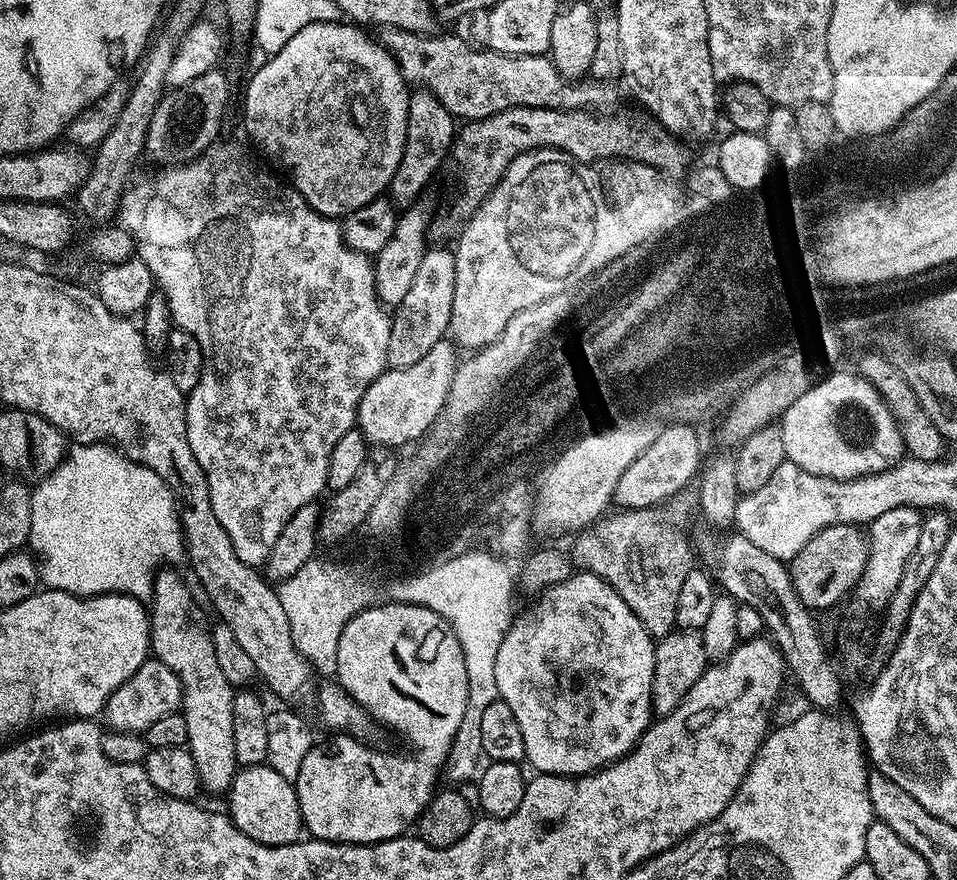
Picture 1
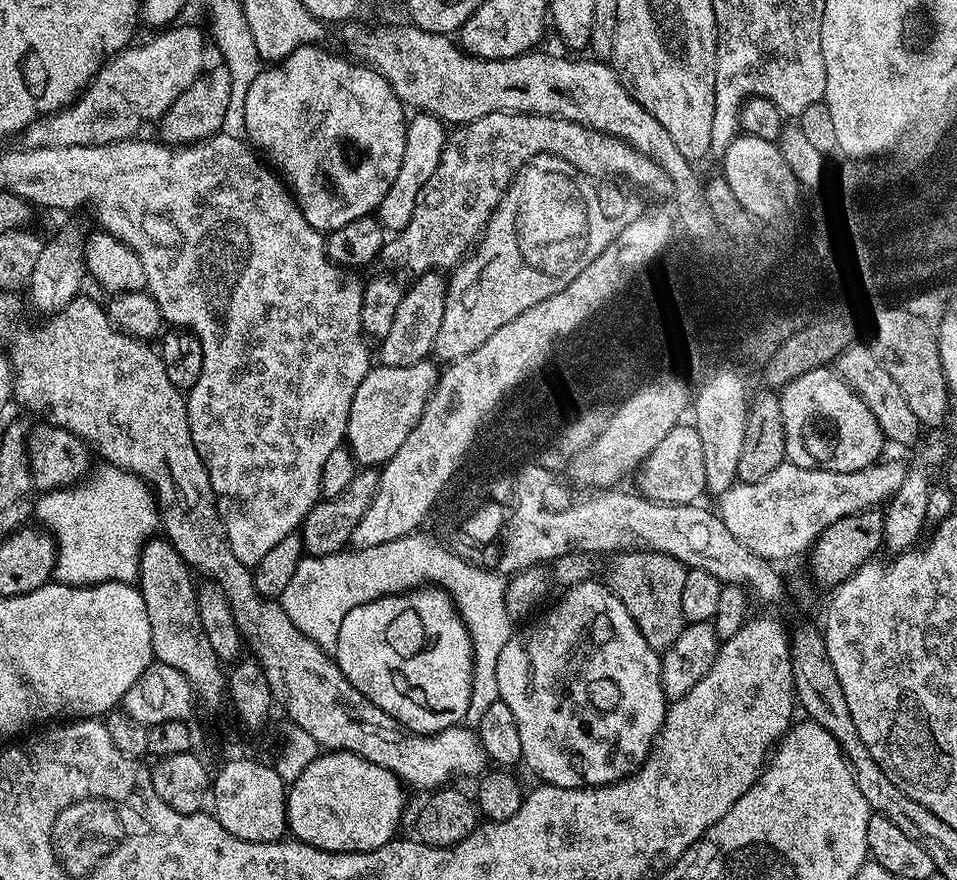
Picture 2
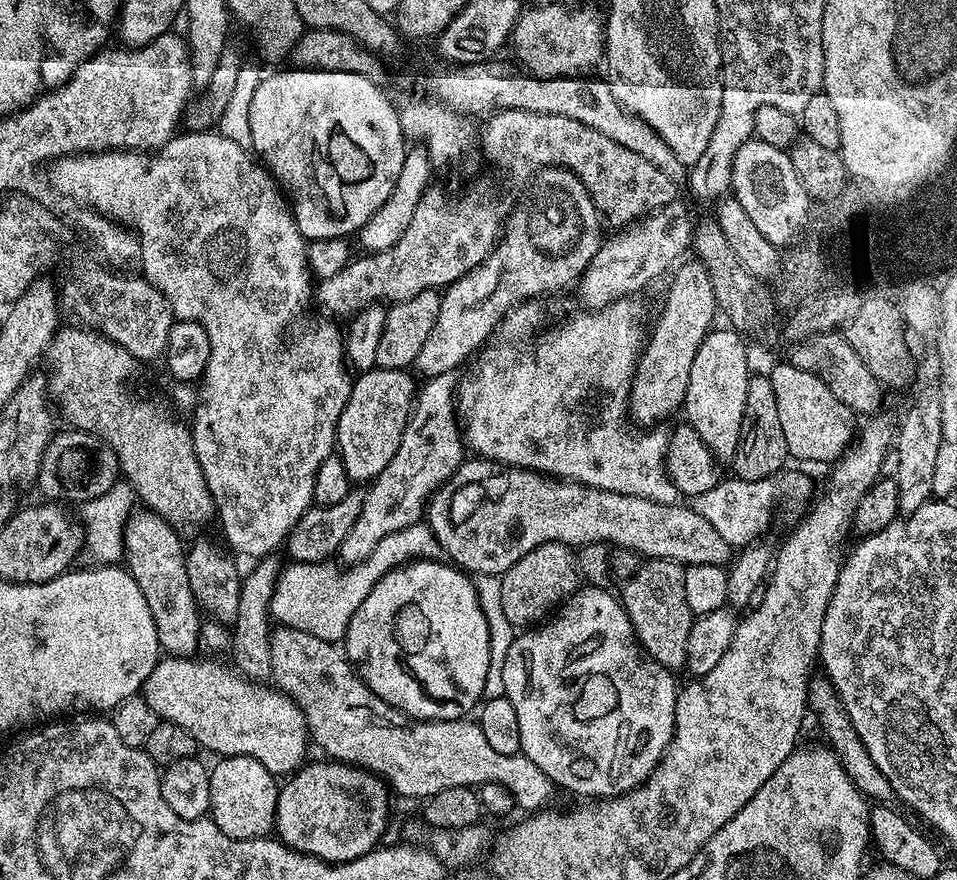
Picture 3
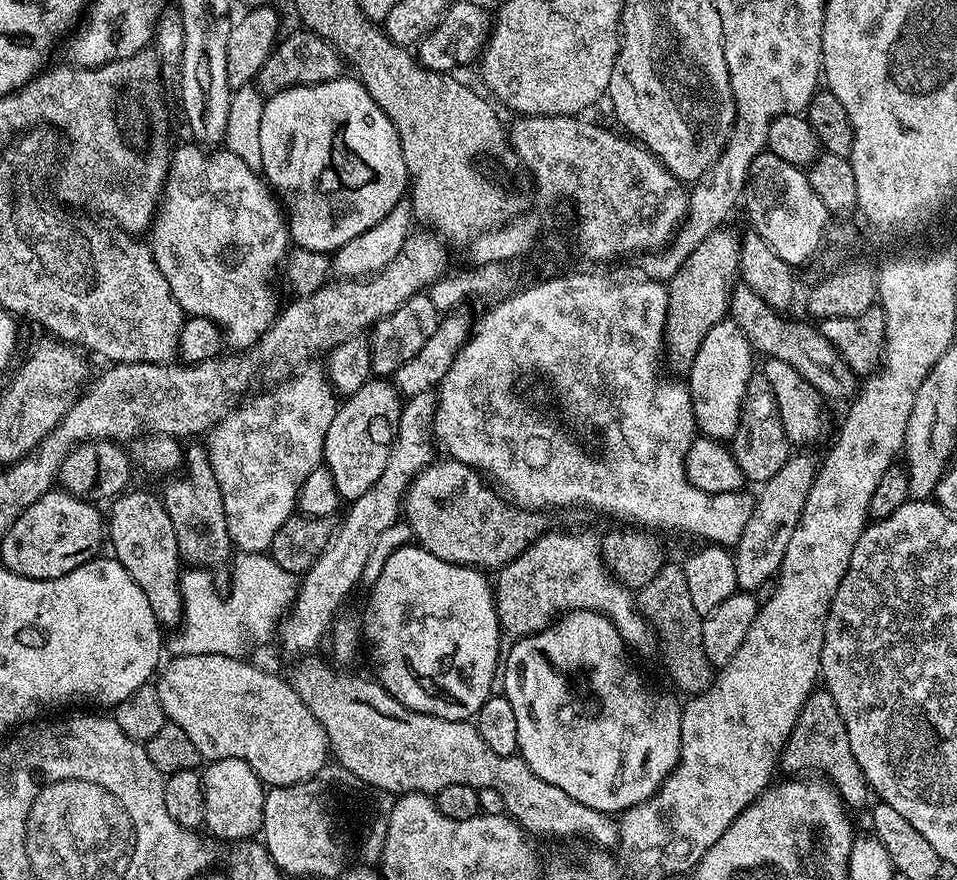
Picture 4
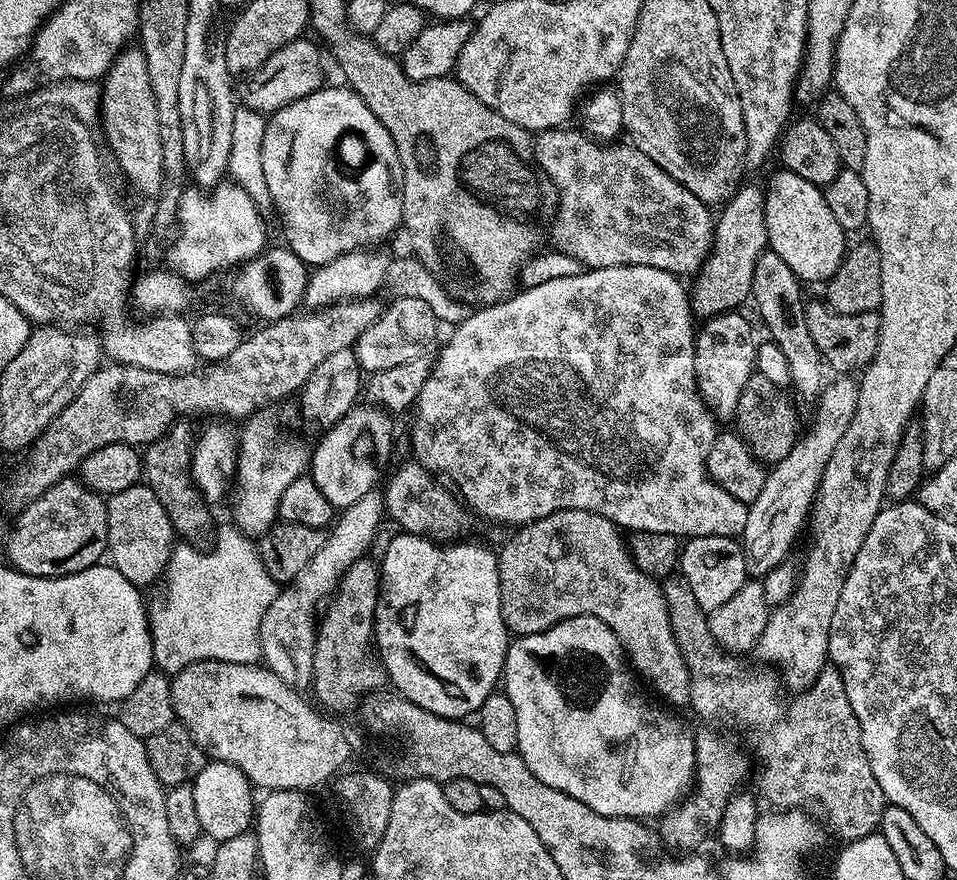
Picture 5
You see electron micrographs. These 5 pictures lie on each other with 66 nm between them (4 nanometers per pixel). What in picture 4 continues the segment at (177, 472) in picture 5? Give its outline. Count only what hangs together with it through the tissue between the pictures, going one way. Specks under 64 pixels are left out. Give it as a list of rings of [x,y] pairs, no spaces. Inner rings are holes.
[[[192,442],[184,452],[184,471],[186,474],[180,480],[170,481],[160,492],[160,499],[170,516],[174,532],[176,532],[177,546],[181,561],[189,567],[206,569],[210,572],[225,568],[229,565],[234,554],[234,545],[229,536],[229,527],[226,526],[225,507],[222,505],[222,494],[214,478],[213,468],[209,464],[207,449],[203,443]]]

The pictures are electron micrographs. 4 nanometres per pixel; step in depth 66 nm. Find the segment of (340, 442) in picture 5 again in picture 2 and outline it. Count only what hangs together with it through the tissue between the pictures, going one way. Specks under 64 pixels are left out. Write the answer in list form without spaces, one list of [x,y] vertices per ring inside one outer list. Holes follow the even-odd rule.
[[[431,359],[414,366],[373,366],[366,378],[362,378],[362,386],[354,393],[354,402],[350,402],[346,437],[346,446],[357,465],[383,466],[398,454],[418,418],[422,418],[422,410],[426,410],[428,399],[436,388],[438,368],[435,366]]]

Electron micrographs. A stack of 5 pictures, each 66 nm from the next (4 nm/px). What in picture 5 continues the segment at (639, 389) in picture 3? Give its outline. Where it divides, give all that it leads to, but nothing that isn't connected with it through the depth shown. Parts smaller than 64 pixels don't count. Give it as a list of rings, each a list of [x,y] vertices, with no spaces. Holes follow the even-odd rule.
[[[759,183],[742,184],[727,197],[726,203],[719,209],[720,216],[718,212],[712,230],[712,248],[704,259],[704,265],[695,273],[693,280],[696,281],[692,288],[690,284],[693,317],[707,318],[720,312],[731,312],[739,309],[740,303],[747,301],[752,295],[754,266],[768,248],[764,222],[764,189]]]

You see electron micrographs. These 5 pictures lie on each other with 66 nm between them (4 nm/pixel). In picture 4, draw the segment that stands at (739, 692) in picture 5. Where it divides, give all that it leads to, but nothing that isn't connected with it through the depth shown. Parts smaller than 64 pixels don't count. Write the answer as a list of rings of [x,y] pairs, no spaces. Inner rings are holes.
[[[665,563],[657,576],[644,588],[639,589],[640,612],[656,633],[658,648],[664,651],[664,664],[672,675],[672,680],[687,694],[705,692],[713,682],[714,669],[702,646],[703,619],[694,610],[690,589],[686,587],[686,574],[679,563]],[[816,690],[809,696],[807,704],[800,712],[800,722],[794,726],[788,745],[784,748],[782,768],[785,768],[788,774],[804,774],[807,768],[812,774],[823,774],[839,792],[849,809],[855,810],[864,803],[865,805],[869,803],[868,779],[864,777],[854,758],[854,750],[850,750],[850,734],[846,722],[827,690]]]

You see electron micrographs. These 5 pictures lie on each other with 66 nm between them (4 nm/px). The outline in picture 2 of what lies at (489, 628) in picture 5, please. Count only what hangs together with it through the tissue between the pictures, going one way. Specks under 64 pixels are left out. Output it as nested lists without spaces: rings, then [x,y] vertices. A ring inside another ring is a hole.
[[[424,586],[419,590],[413,590],[401,595],[379,597],[377,600],[366,602],[364,605],[354,607],[342,621],[341,630],[338,631],[337,644],[334,649],[336,665],[346,674],[346,678],[365,696],[374,702],[386,714],[390,714],[404,724],[412,732],[420,732],[424,736],[430,736],[433,732],[441,732],[447,728],[454,728],[464,724],[464,715],[470,704],[471,680],[472,680],[472,640],[467,626],[461,620],[460,614],[453,603],[451,596],[443,588],[437,586]]]

